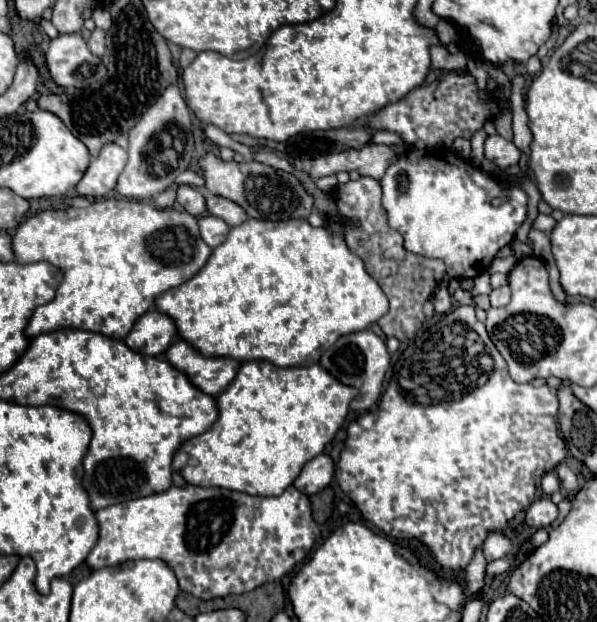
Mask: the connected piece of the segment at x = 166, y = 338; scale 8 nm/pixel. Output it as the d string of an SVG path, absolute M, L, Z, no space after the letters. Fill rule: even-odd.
M148 310L126 336L126 344L140 354L160 356L178 334L174 320L158 310Z

